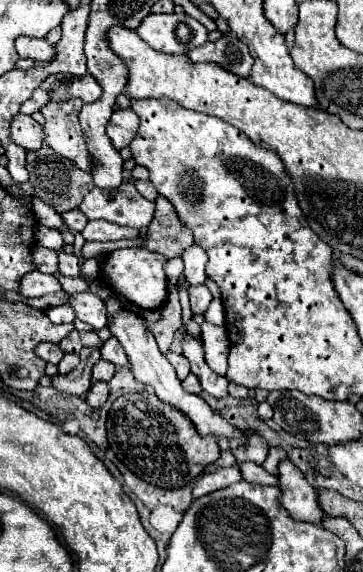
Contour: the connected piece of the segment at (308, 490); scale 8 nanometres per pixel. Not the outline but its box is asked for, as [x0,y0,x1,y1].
[278,459,324,523]

